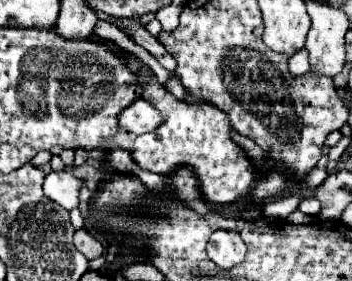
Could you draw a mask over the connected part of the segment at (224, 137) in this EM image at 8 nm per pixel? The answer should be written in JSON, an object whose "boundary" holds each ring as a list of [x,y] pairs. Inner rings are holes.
{"boundary":[[[105,41],[105,45],[109,47],[109,51],[119,53],[127,69],[133,73],[141,89],[141,99],[149,101],[165,117],[165,121],[155,131],[139,135],[135,139],[135,147],[131,151],[133,161],[141,169],[159,175],[173,175],[173,171],[181,167],[189,167],[199,181],[203,199],[213,207],[229,205],[237,199],[247,197],[253,185],[257,183],[257,171],[251,165],[245,151],[233,141],[229,115],[221,113],[221,109],[211,103],[187,103],[173,97],[165,89],[165,85],[159,83],[157,75],[147,65],[141,63],[141,59],[137,59],[133,53],[127,53],[113,41]]]}

